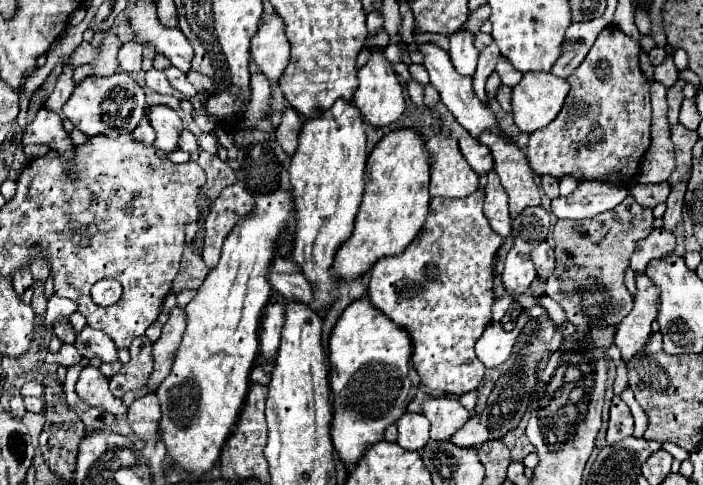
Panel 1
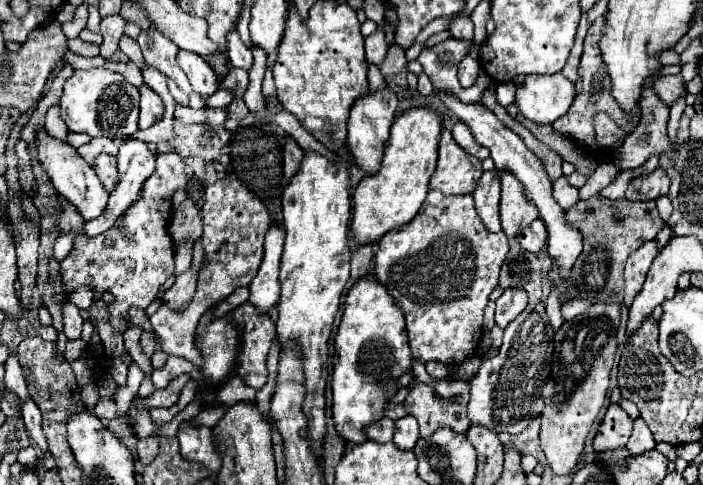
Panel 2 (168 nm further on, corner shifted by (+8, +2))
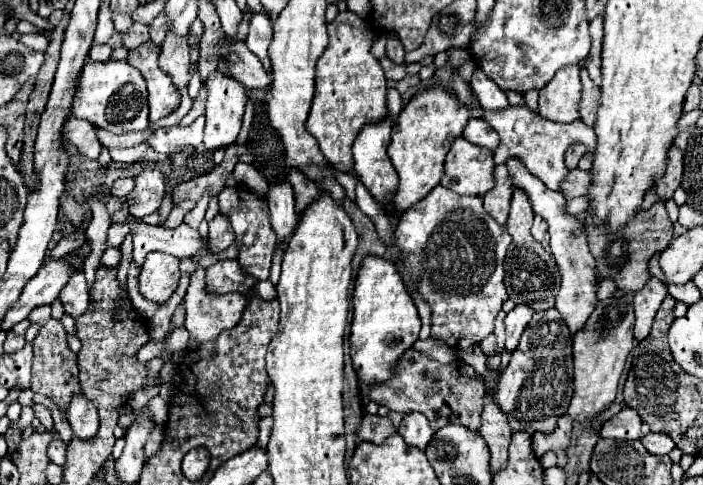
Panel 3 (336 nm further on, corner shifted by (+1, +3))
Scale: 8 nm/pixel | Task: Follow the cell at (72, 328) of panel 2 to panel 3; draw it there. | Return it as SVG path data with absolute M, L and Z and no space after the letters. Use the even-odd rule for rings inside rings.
M75 268L75 276L71 276L71 284L59 292L59 300L65 306L65 312L73 318L79 318L89 308L89 286L83 276L83 268Z

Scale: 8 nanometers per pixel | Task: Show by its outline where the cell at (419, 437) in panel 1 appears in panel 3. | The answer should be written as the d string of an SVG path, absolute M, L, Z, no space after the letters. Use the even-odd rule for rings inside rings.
M413 412L413 414L405 414L405 418L401 420L399 434L405 438L405 442L409 446L423 450L429 444L429 440L433 438L435 432L433 432L433 428L429 426L429 420L423 414Z

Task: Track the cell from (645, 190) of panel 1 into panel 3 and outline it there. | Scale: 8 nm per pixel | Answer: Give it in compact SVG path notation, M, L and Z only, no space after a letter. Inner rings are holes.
M673 146L669 150L669 164L667 164L667 170L665 174L655 182L653 190L657 192L657 196L669 200L673 196L673 192L679 188L681 184L681 174L683 174L683 152Z

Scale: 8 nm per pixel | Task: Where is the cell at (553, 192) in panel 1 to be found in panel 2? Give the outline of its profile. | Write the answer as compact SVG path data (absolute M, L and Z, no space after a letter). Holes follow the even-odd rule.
M518 125L518 129L512 129L512 131L524 141L524 145L526 145L532 153L536 153L536 157L542 161L542 165L544 165L544 169L546 169L550 181L554 183L554 181L562 175L562 169L560 169L560 167L562 167L562 157L560 157L558 153L550 151L550 149L548 149L544 143L540 143L538 139L534 139L526 127Z

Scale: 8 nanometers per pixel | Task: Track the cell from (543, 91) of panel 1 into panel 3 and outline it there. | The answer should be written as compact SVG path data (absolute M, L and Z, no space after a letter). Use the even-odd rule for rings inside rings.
M579 66L561 68L553 80L539 92L541 116L553 122L573 122L579 118L581 78Z

